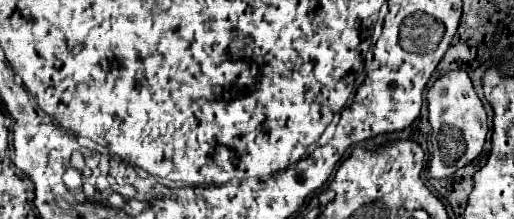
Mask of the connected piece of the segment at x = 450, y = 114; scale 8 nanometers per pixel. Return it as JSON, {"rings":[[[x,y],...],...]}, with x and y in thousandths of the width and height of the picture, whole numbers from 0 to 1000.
{"rings":[[[872,324],[848,361],[833,416],[833,507],[833,553],[840,571],[840,717],[833,781],[840,817],[872,817],[887,790],[887,772],[911,753],[934,708],[949,607],[949,525],[938,452],[918,397],[911,324]]]}

